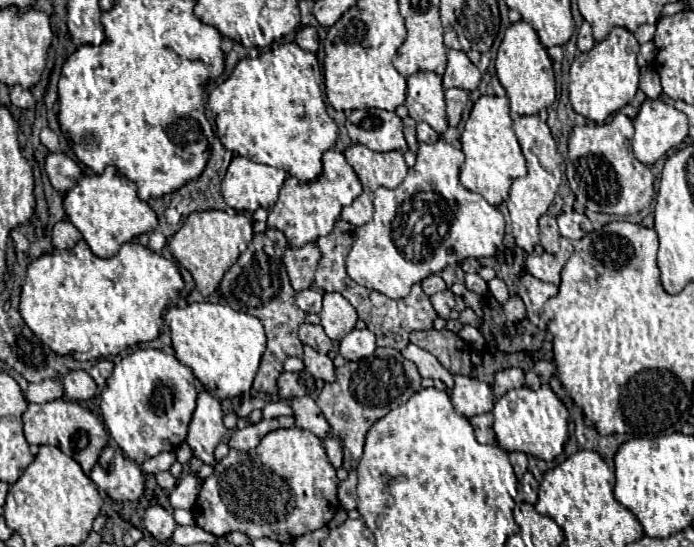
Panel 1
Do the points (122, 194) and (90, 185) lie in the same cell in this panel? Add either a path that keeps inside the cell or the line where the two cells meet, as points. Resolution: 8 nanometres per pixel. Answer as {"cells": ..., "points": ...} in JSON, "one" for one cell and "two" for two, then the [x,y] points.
{"cells":"one","points":[[106,199],[88,189]]}

